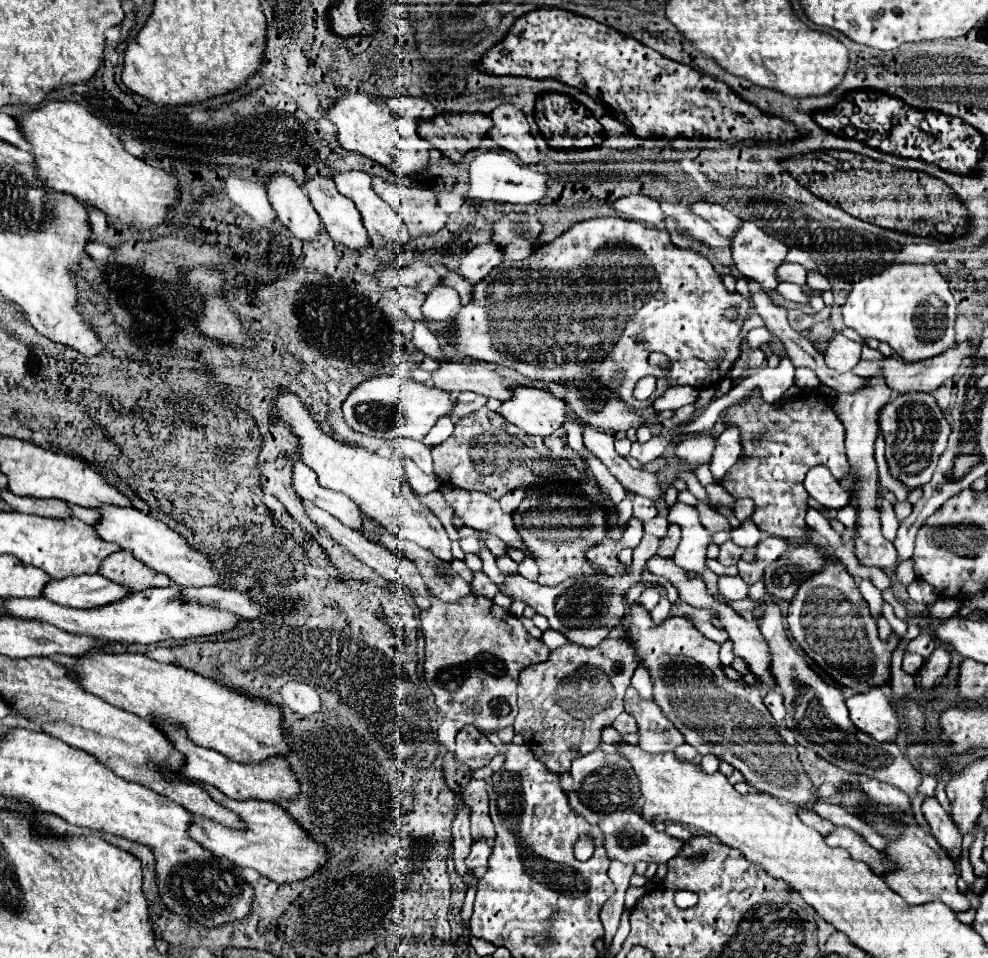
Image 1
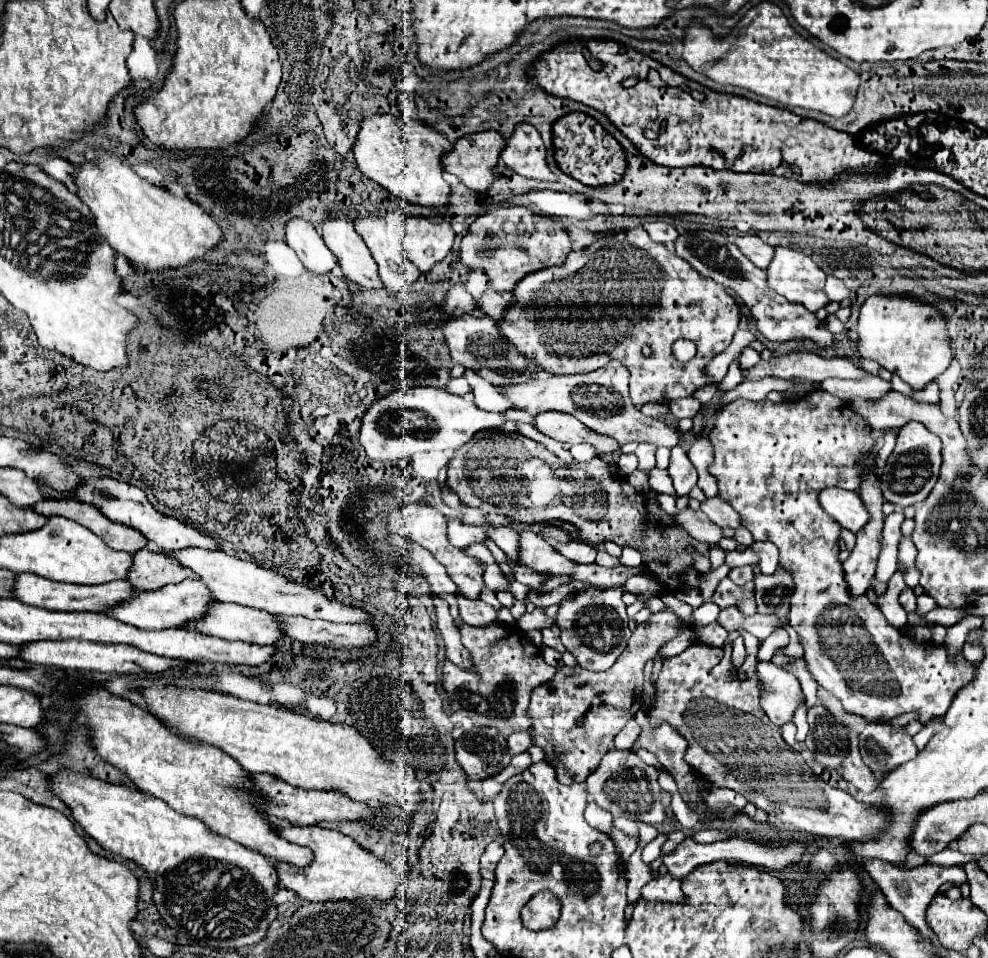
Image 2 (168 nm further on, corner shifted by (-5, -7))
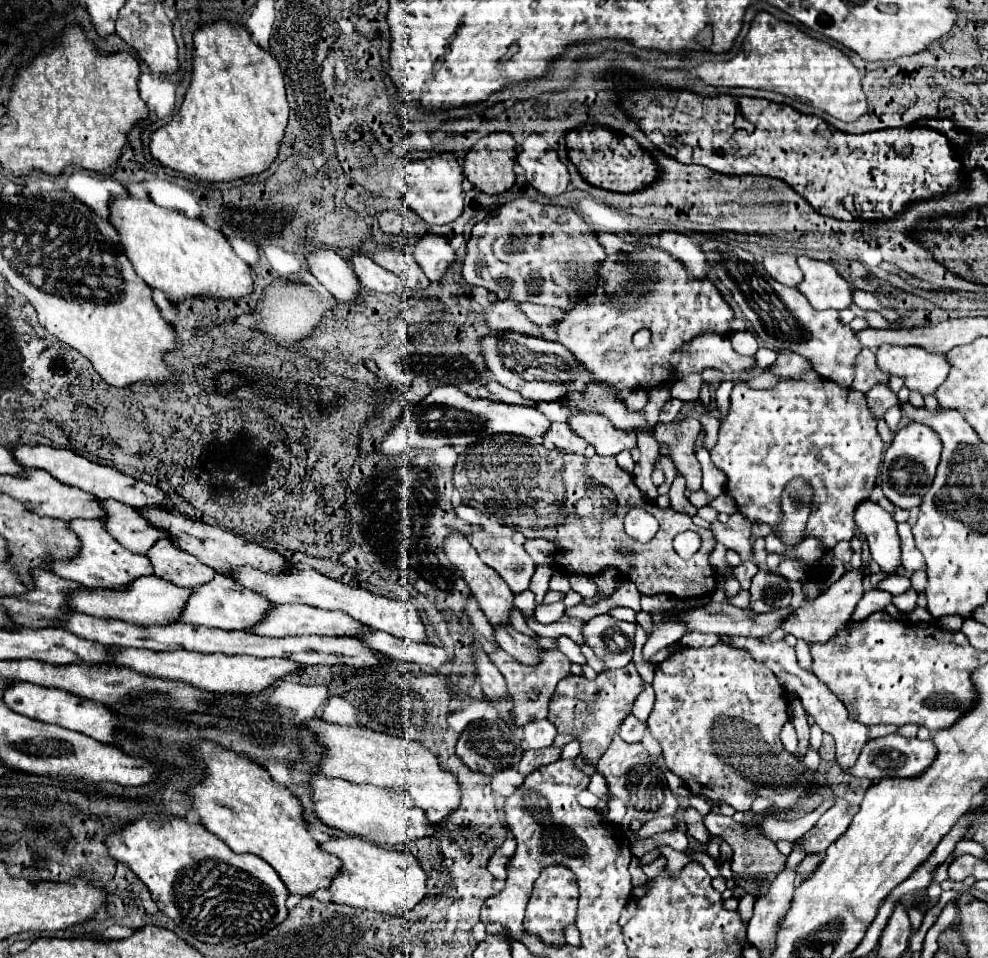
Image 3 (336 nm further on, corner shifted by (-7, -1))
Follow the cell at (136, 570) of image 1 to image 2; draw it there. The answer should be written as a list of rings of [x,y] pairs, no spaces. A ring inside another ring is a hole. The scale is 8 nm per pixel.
[[[139,550],[133,554],[133,566],[129,568],[125,580],[131,582],[135,590],[157,590],[165,584],[179,584],[185,578],[197,578],[189,568],[181,568],[171,560],[165,560],[161,552]]]

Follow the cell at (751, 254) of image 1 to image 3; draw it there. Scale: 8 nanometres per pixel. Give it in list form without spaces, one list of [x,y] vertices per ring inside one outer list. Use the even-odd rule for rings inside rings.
[[[799,256],[797,262],[805,274],[799,290],[807,296],[811,306],[817,310],[845,310],[853,304],[853,286],[843,280],[831,264],[811,260],[807,256]]]

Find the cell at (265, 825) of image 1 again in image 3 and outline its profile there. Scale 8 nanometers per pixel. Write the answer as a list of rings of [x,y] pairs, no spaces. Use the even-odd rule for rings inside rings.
[[[337,836],[321,844],[325,852],[333,852],[343,862],[343,868],[337,878],[331,880],[331,894],[337,904],[349,904],[363,910],[373,910],[387,916],[407,916],[429,892],[427,892],[427,874],[423,872],[419,860],[411,852],[385,850],[373,846],[363,838]]]

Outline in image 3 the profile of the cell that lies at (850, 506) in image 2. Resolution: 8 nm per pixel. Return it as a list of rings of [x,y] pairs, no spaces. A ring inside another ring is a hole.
[[[867,500],[855,510],[857,530],[867,536],[873,560],[889,576],[901,568],[901,540],[893,516],[879,504]]]

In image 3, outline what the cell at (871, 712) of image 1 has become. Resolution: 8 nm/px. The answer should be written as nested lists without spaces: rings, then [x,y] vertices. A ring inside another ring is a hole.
[[[889,734],[877,740],[869,740],[855,762],[855,766],[847,768],[851,776],[861,776],[869,780],[881,780],[881,778],[915,778],[921,776],[935,760],[937,756],[937,746],[933,740],[919,740],[919,738],[903,738],[899,734]]]

